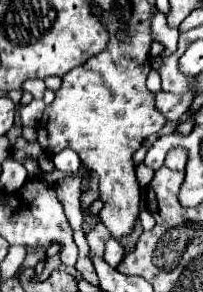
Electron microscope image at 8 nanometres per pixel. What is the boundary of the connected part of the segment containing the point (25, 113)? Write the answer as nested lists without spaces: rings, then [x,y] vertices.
[[[34,100],[30,104],[20,104],[22,126],[36,126],[38,120],[42,118],[42,112],[44,112],[44,102],[42,100]]]

